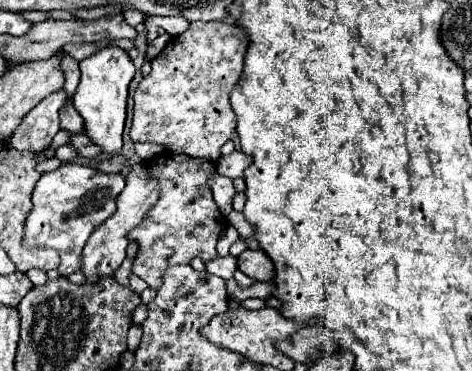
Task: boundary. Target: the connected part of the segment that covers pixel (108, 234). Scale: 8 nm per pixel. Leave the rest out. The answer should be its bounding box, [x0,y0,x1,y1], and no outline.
[81,162,159,284]

